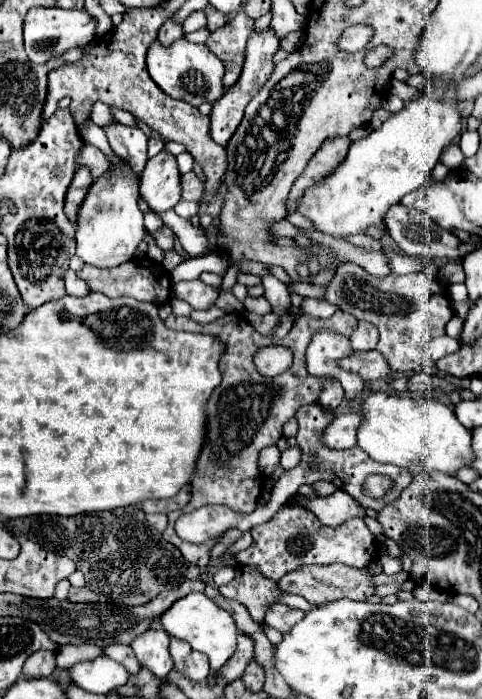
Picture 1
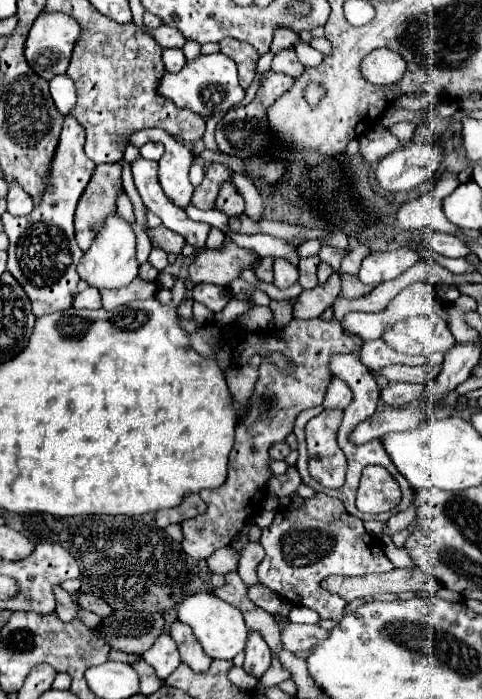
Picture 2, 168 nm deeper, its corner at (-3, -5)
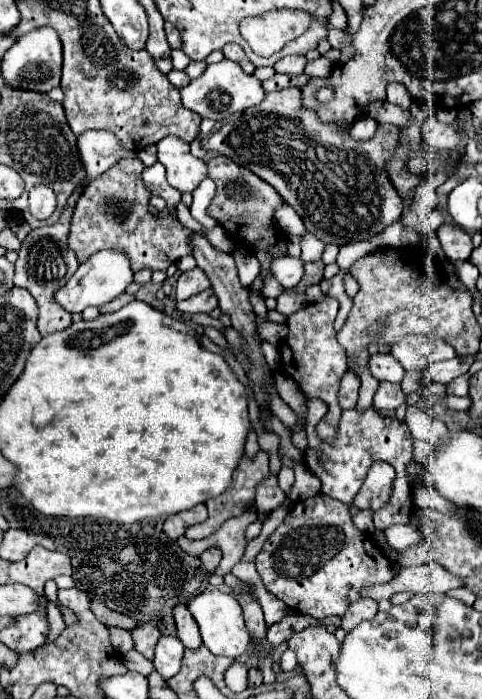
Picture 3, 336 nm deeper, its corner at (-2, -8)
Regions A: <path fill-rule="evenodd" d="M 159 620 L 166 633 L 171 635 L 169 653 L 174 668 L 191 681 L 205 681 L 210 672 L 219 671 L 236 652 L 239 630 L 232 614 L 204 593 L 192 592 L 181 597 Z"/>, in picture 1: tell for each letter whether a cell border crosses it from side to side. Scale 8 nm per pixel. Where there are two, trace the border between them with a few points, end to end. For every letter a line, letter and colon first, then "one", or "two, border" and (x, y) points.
A: two, border (171, 636), (185, 640), (195, 650), (202, 652), (208, 659), (211, 671)

